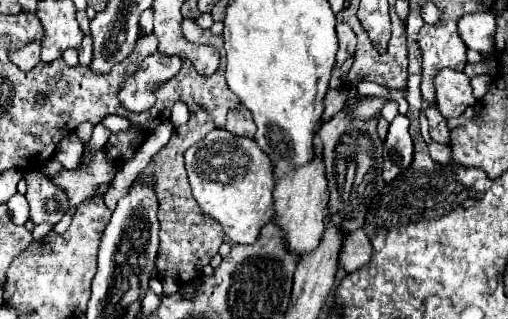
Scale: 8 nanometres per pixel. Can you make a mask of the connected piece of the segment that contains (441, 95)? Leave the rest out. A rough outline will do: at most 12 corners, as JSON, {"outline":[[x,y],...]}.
{"outline":[[440,70],[434,78],[436,106],[458,118],[476,104],[464,72]]}

